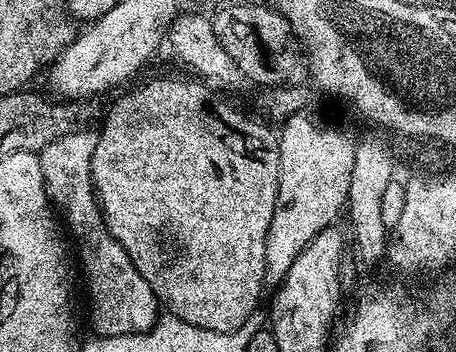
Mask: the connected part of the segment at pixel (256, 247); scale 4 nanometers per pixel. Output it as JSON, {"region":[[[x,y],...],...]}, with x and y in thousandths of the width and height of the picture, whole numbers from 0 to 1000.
{"region":[[[333,222],[327,233],[311,236],[300,256],[289,256],[283,267],[268,270],[265,278],[239,307],[237,338],[230,341],[228,361],[215,369],[217,389],[213,389],[206,443],[202,446],[202,528],[211,540],[211,560],[219,577],[219,599],[228,608],[232,648],[250,670],[250,682],[259,682],[259,693],[268,693],[276,705],[276,716],[285,727],[294,761],[303,761],[303,773],[311,773],[320,807],[329,807],[329,818],[338,818],[353,872],[357,872],[375,901],[408,909],[408,920],[425,920],[434,932],[452,932],[461,943],[513,943],[522,932],[531,932],[531,920],[539,920],[548,909],[548,898],[572,866],[570,832],[583,824],[583,804],[579,798],[579,787],[583,784],[583,670],[592,648],[592,625],[601,614],[601,580],[610,557],[614,395],[603,366],[586,369],[575,349],[550,347],[539,327],[524,324],[509,301],[498,301],[498,295],[471,267],[476,259],[467,253],[463,241],[450,239],[439,227],[430,230],[434,233],[393,233],[386,222]]]}

